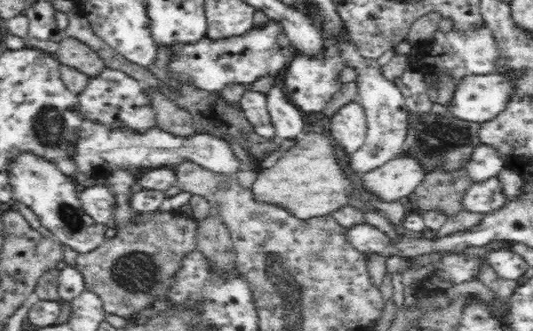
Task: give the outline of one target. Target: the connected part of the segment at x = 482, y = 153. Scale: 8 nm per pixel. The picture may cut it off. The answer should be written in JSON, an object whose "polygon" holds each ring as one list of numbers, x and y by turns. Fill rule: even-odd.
{"polygon":[[482,144,474,149,470,161,470,176,476,182,498,176,507,166,507,157,489,144]]}

